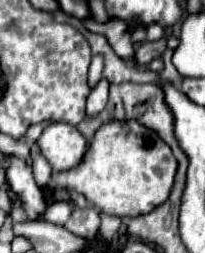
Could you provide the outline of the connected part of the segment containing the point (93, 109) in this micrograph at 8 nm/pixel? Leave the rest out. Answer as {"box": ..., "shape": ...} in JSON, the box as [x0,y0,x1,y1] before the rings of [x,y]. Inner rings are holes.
{"box":[86,78,110,118],"shape":[[[102,78],[98,82],[98,86],[92,88],[92,92],[88,96],[88,104],[86,104],[86,118],[94,118],[104,110],[106,102],[108,102],[108,86],[110,86],[108,80]]]}

